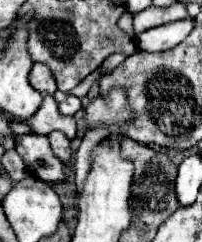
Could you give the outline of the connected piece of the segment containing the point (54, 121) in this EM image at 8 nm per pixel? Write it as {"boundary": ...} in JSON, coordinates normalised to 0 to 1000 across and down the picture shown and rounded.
{"boundary":[[[218,397],[218,421],[188,446],[188,463],[168,463],[149,496],[119,496],[119,512],[139,512],[178,554],[248,554],[287,537],[287,545],[317,545],[347,579],[376,562],[376,488],[307,479],[277,455],[277,413],[257,397]]]}

